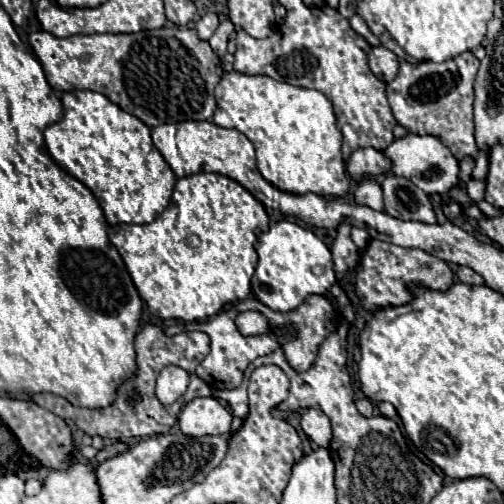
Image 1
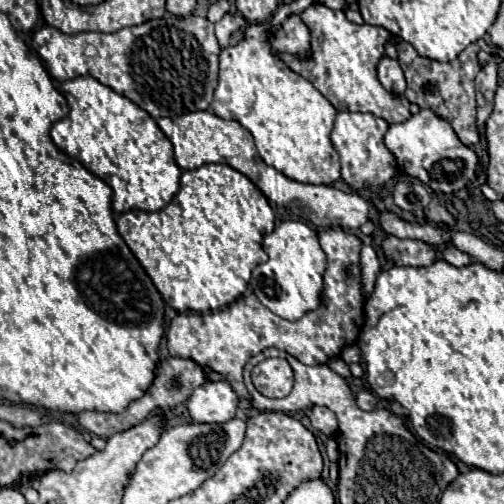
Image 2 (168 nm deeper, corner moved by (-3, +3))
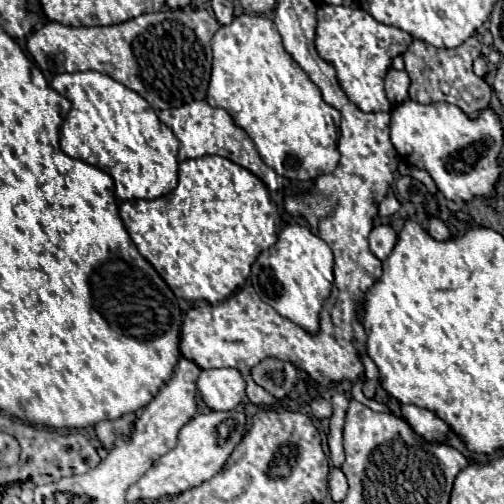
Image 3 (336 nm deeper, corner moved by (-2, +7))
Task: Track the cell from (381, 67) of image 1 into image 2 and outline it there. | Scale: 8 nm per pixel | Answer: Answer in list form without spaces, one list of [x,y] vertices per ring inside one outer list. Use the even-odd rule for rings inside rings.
[[[382,56],[380,64],[378,64],[378,80],[394,96],[402,96],[402,92],[406,88],[406,80],[404,80],[400,64],[388,56]]]

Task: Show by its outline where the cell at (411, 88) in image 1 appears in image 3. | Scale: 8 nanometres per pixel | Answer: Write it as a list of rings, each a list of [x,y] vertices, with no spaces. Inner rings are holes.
[[[471,36],[454,49],[433,48],[431,44],[423,40],[413,40],[407,52],[403,54],[405,60],[405,72],[411,78],[409,86],[409,98],[419,100],[419,104],[431,104],[431,102],[449,102],[459,106],[471,116],[477,116],[479,110],[487,108],[491,100],[491,88],[483,78],[477,78],[473,70],[473,61],[481,56],[481,42],[477,36]]]

